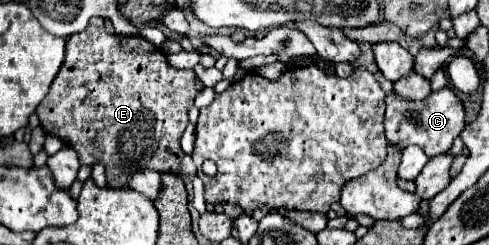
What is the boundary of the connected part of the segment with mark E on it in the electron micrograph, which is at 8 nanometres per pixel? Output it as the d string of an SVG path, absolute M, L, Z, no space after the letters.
M93 17L93 19L89 21L89 27L87 27L85 31L81 31L81 33L77 33L77 35L71 35L71 37L67 39L67 57L65 57L65 63L63 63L63 67L61 67L57 79L51 83L51 89L49 89L47 97L45 97L45 99L41 101L41 105L37 107L37 115L39 115L41 127L45 129L45 133L59 137L63 143L67 143L69 147L73 147L73 149L77 151L81 165L89 165L89 167L91 167L91 165L95 165L95 163L101 161L101 163L107 167L107 181L109 181L109 187L123 187L125 181L127 181L127 177L133 175L135 171L141 171L143 167L149 167L149 169L153 169L153 171L175 171L175 175L191 175L191 177L197 175L197 167L195 167L193 159L191 159L189 155L185 155L183 149L181 149L181 145L179 145L181 135L183 135L185 127L189 125L189 121L187 121L187 111L189 111L189 107L193 105L195 95L197 95L197 89L195 89L195 71L193 71L193 69L181 71L181 69L171 67L171 65L167 63L165 53L163 53L159 47L155 47L153 43L145 41L143 37L139 37L139 35L137 35L137 37L109 35L109 33L105 31L105 27L103 27L103 19L101 19L101 17Z

